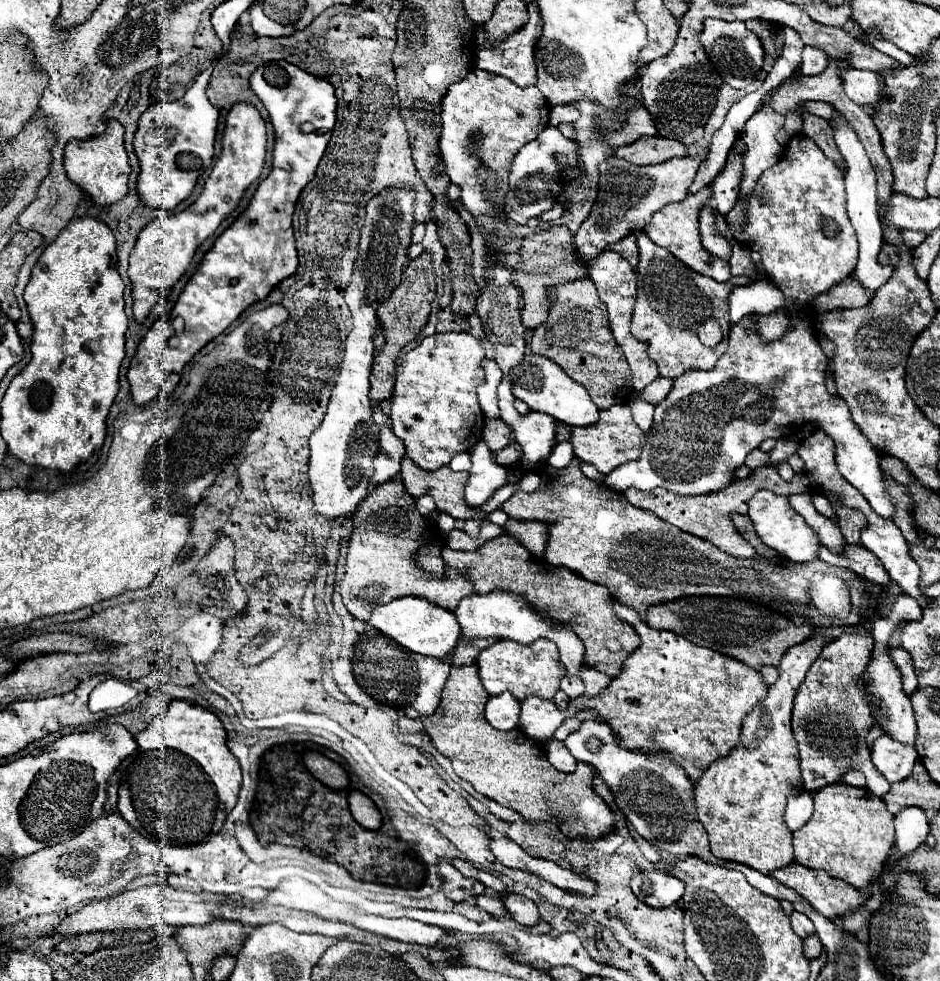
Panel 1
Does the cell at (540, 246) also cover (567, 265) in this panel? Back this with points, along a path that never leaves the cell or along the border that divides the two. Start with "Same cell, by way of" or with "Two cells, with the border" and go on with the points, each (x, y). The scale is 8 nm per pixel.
Same cell, by way of (555, 255)

